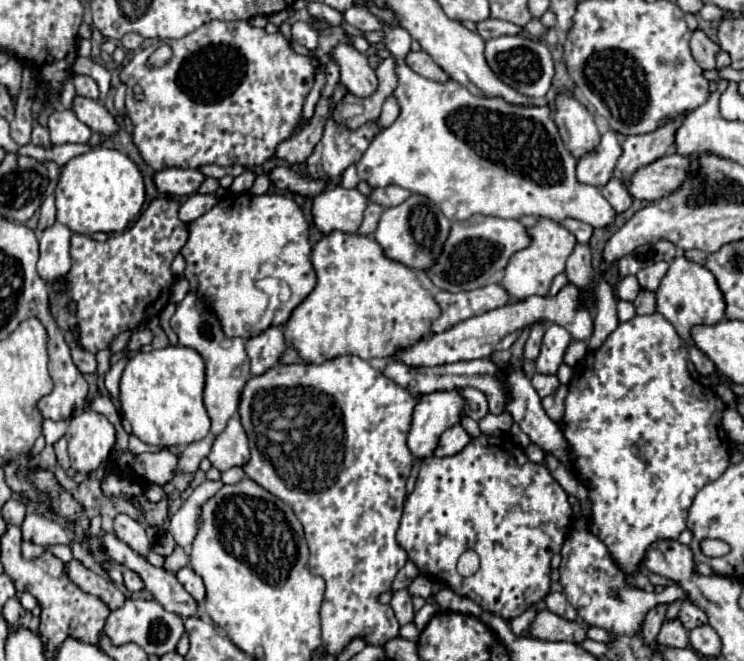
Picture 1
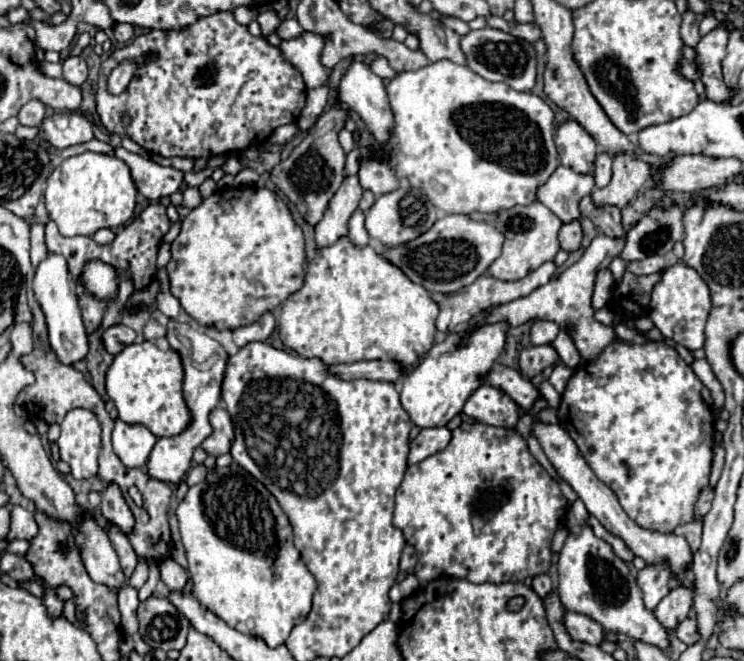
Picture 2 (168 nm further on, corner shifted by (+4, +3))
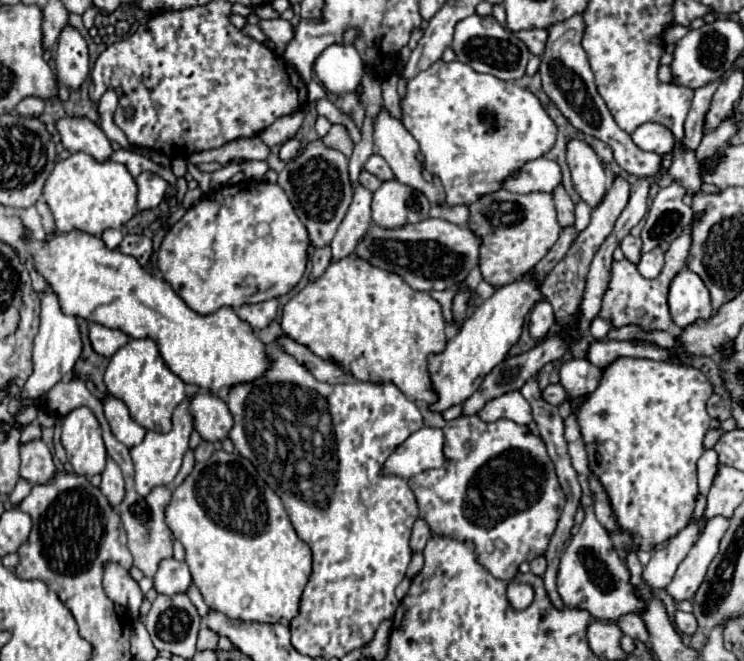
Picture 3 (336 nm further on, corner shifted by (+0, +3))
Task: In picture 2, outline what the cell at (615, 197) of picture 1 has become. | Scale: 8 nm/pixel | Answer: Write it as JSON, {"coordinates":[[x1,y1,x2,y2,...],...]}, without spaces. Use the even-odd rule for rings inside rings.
{"coordinates":[[602,152,596,156,596,170,594,170,594,180,596,180,596,186,598,188,604,188,610,178,612,178,612,156]]}

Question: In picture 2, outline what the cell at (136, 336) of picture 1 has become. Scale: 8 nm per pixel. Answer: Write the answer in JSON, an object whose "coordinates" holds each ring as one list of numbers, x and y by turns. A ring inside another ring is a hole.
{"coordinates":[[114,324,102,332,102,344,110,354,118,354,126,344,132,344,134,340,136,332,122,324]]}

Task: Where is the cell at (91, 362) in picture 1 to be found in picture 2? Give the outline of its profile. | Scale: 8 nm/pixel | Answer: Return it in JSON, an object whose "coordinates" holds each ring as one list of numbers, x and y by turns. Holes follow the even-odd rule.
{"coordinates":[[52,252,48,254,48,258,36,270,32,290,34,290,34,296,40,302,40,308,42,308,44,316,46,316,48,342,50,342,50,348,54,350,56,358,62,364,74,364,74,362,82,360,88,354,86,328,82,324,78,296,70,286,70,274,68,274,68,264,66,264,64,256,52,254]]}

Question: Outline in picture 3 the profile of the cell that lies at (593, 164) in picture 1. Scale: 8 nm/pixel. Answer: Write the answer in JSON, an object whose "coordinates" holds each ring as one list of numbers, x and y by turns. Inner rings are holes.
{"coordinates":[[538,158,526,164,526,168,522,168,522,172,518,174,518,180,510,180,510,184,506,184,506,190,520,194,528,194,528,192,552,194,560,184,562,184,560,166,554,160]]}

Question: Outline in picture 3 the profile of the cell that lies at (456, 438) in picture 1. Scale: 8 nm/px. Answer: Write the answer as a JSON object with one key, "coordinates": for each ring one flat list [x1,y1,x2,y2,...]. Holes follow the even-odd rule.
{"coordinates":[[420,428,404,444,400,444,390,460,386,460,386,474,410,478,418,472,440,468,444,464,444,432,440,428]]}

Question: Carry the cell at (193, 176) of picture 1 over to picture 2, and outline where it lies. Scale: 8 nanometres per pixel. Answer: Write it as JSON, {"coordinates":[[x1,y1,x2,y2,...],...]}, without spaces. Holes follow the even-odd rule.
{"coordinates":[[116,148,116,156,128,164,138,192,144,198,148,198,150,202,174,194,184,180,184,174,180,170,164,168,164,166,152,162,150,158,132,154,124,148]]}

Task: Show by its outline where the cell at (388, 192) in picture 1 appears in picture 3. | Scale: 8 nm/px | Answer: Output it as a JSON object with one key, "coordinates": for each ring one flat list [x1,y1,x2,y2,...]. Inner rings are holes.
{"coordinates":[[372,154,364,168,366,168,370,174,374,174,376,178,380,178,382,182,386,182,386,180,394,180,394,174,390,172,390,166,388,166,386,160,382,160,382,156,378,156,378,154]]}

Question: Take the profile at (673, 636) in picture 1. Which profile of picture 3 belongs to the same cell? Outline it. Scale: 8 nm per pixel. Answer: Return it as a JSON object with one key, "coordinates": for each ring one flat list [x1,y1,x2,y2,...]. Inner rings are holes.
{"coordinates":[[722,516,708,520,704,534,696,540,686,560,678,566,676,576,666,586,666,592,674,598,676,604,684,600,692,600,694,594,698,592,700,584,704,582,708,564,718,552,718,544,726,532,726,524,728,524,728,518,722,518]]}

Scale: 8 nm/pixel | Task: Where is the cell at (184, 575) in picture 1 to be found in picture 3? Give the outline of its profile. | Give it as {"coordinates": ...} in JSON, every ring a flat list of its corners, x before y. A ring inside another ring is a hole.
{"coordinates":[[174,558,162,560,162,564,154,576,154,588,158,590,158,594,164,594,164,596,174,596,174,594,186,592,190,582,192,582,192,576,190,576,188,564,178,562]]}

